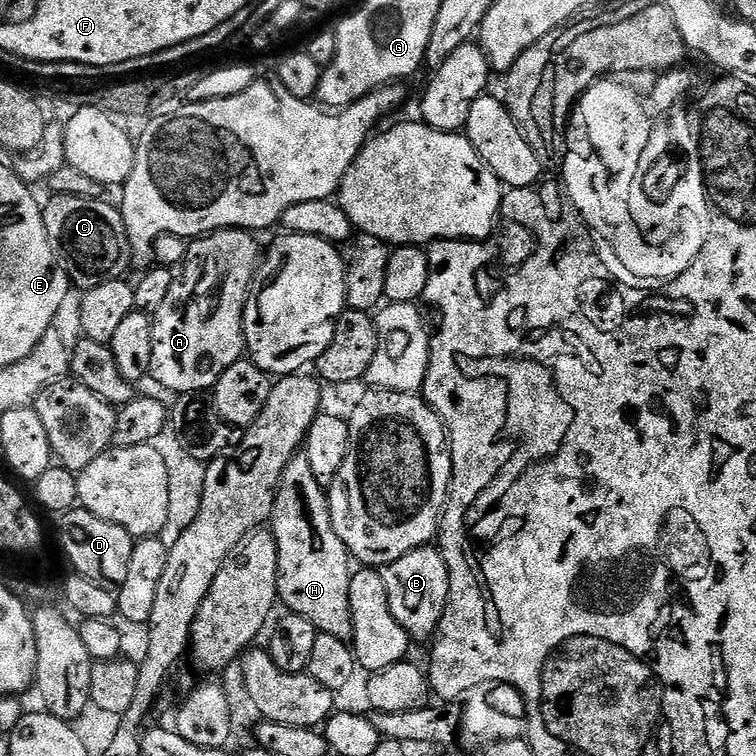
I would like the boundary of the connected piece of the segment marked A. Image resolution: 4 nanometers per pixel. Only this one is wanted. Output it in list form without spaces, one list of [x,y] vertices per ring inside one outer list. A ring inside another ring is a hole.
[[[225,228],[187,245],[182,261],[184,277],[173,283],[166,302],[152,316],[154,354],[150,376],[172,394],[208,392],[216,387],[220,375],[245,355],[244,307],[262,260],[262,248],[260,252],[252,236],[248,230]]]

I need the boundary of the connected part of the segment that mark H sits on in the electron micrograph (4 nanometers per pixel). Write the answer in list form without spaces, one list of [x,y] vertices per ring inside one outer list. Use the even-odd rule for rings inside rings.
[[[297,454],[282,474],[270,531],[278,546],[279,603],[288,607],[291,615],[306,618],[317,632],[351,641],[354,622],[350,614],[350,582],[354,561],[342,538],[338,538],[338,530],[334,530],[325,485],[302,454]]]

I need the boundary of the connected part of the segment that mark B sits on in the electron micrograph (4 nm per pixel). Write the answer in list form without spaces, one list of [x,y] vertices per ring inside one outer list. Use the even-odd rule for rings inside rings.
[[[425,546],[410,550],[410,554],[402,554],[402,558],[383,565],[379,573],[386,582],[390,614],[398,618],[398,626],[402,626],[413,641],[431,641],[437,635],[448,601],[448,571],[439,547]]]

